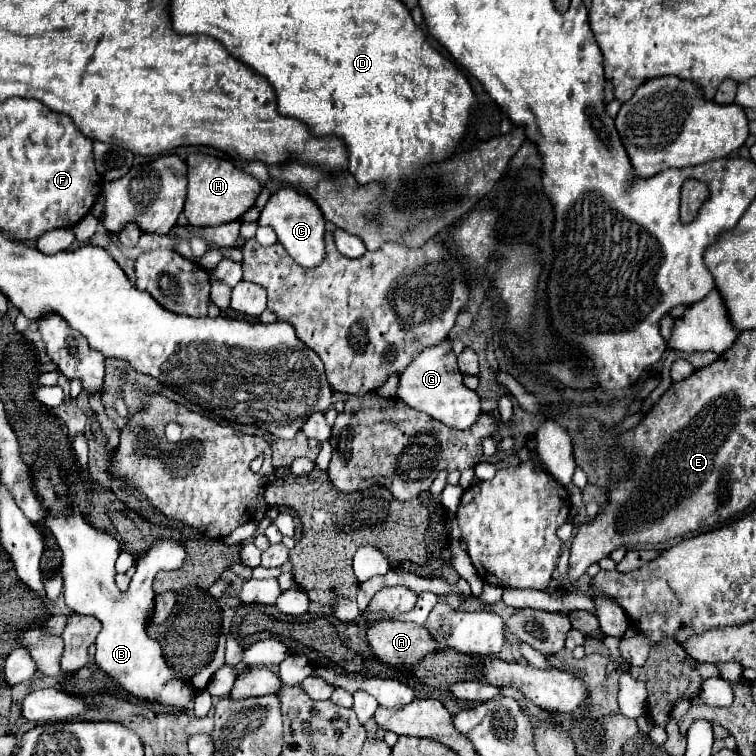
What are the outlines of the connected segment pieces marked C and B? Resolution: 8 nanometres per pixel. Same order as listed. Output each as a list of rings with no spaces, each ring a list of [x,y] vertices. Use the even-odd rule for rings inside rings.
[[[281,188],[279,192],[271,194],[271,198],[267,200],[261,218],[259,218],[261,226],[271,226],[279,238],[279,242],[283,244],[283,248],[289,252],[289,256],[305,266],[305,268],[313,268],[317,266],[323,256],[325,256],[325,244],[323,244],[323,234],[325,234],[325,218],[319,210],[319,206],[305,194],[299,194],[293,188]]]
[[[71,508],[69,512],[49,514],[45,518],[45,524],[57,538],[57,544],[63,552],[61,576],[67,606],[73,612],[91,614],[101,622],[101,632],[95,642],[97,666],[137,698],[173,708],[185,708],[193,700],[193,688],[171,674],[169,666],[163,660],[159,642],[149,638],[145,632],[145,614],[153,606],[155,594],[151,582],[155,574],[161,570],[179,570],[187,558],[187,546],[173,538],[155,540],[137,558],[131,586],[125,594],[121,594],[115,586],[115,560],[119,556],[119,542],[113,534],[93,528],[77,508]]]

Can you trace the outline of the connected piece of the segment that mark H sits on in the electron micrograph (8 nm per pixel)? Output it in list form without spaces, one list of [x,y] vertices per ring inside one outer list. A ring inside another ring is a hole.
[[[191,154],[189,166],[189,192],[185,200],[185,216],[191,226],[217,226],[241,218],[257,200],[261,184],[251,174],[237,168],[231,160],[213,158],[203,154]]]

